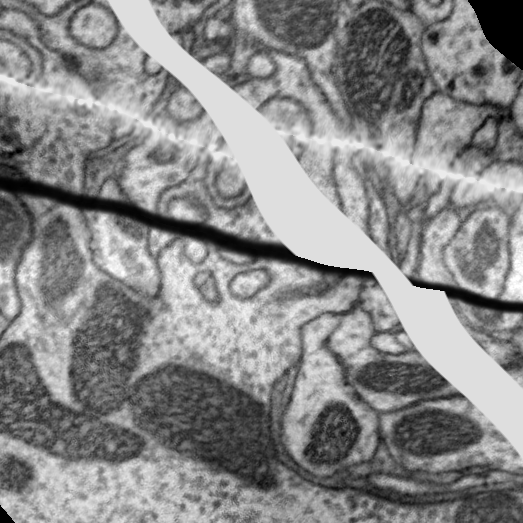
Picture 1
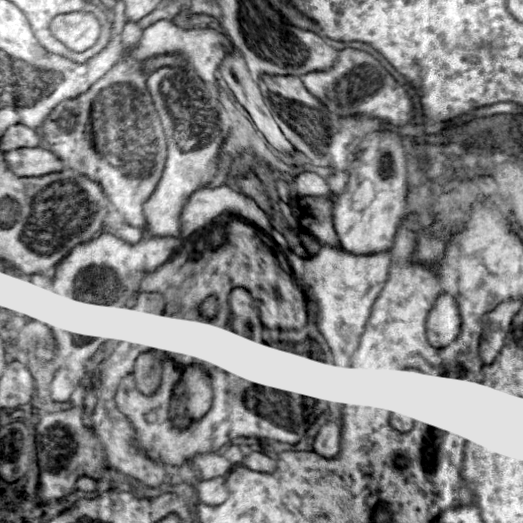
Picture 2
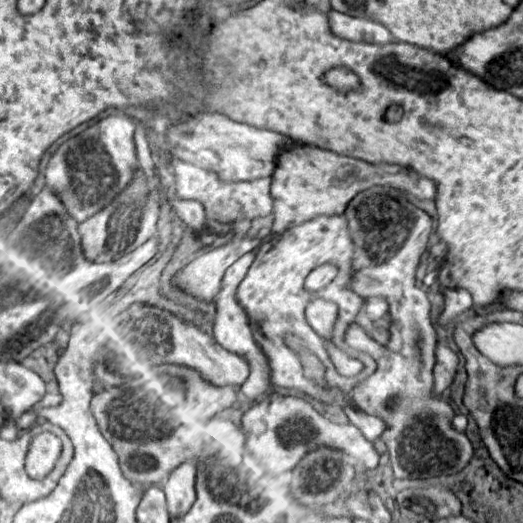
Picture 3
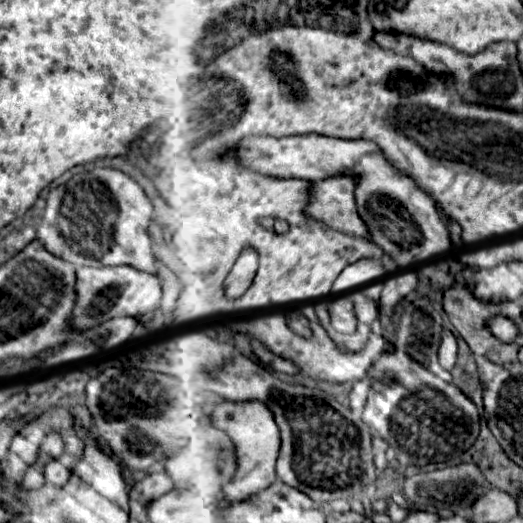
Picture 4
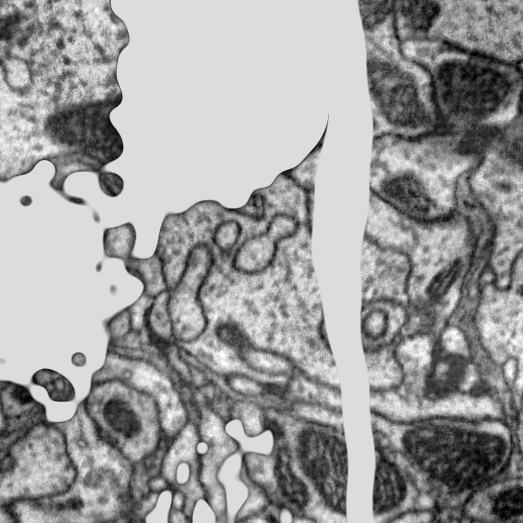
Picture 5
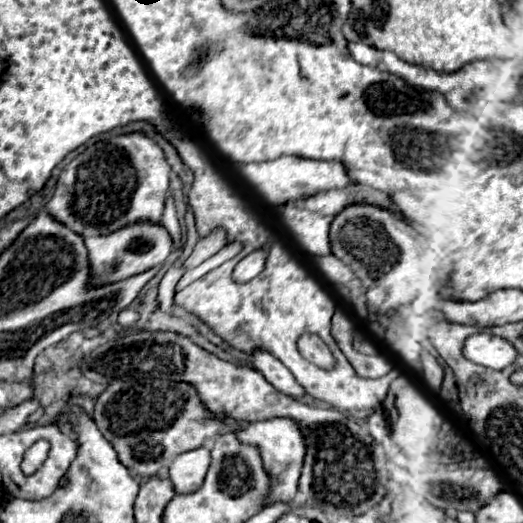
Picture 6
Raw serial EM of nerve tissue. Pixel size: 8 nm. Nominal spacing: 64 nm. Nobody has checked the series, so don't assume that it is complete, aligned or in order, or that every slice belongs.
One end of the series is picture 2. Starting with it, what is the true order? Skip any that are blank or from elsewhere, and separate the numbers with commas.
2, 3, 6, 4, 1, 5

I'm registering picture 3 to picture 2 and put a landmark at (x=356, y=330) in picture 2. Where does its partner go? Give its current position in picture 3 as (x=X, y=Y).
(x=346, y=167)

